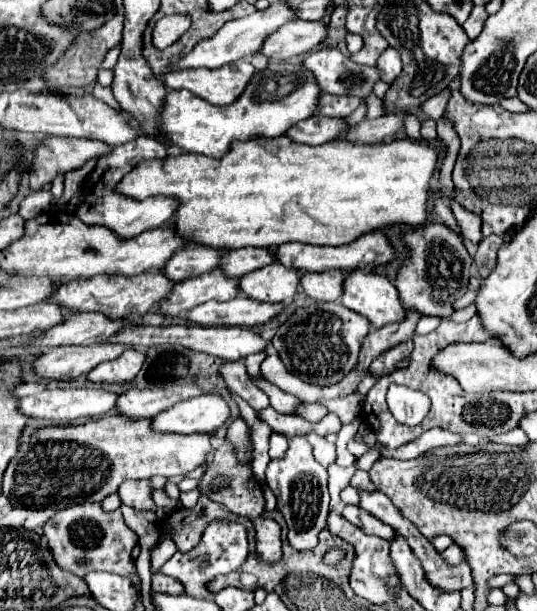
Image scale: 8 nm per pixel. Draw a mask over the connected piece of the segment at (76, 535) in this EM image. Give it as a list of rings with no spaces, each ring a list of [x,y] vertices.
[[[99,503],[65,507],[43,525],[43,535],[55,563],[79,577],[87,575],[89,571],[107,571],[129,577],[133,585],[141,583],[135,571],[135,561],[131,559],[131,549],[135,547],[139,537],[125,525],[119,509],[107,513]]]

